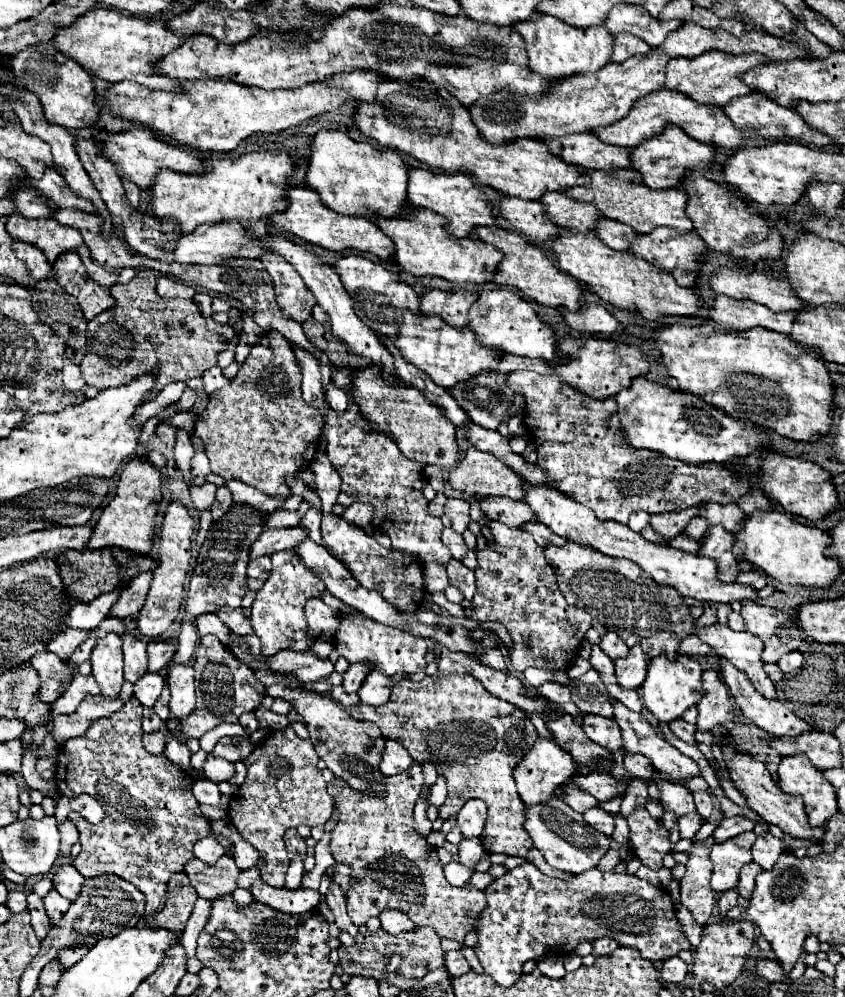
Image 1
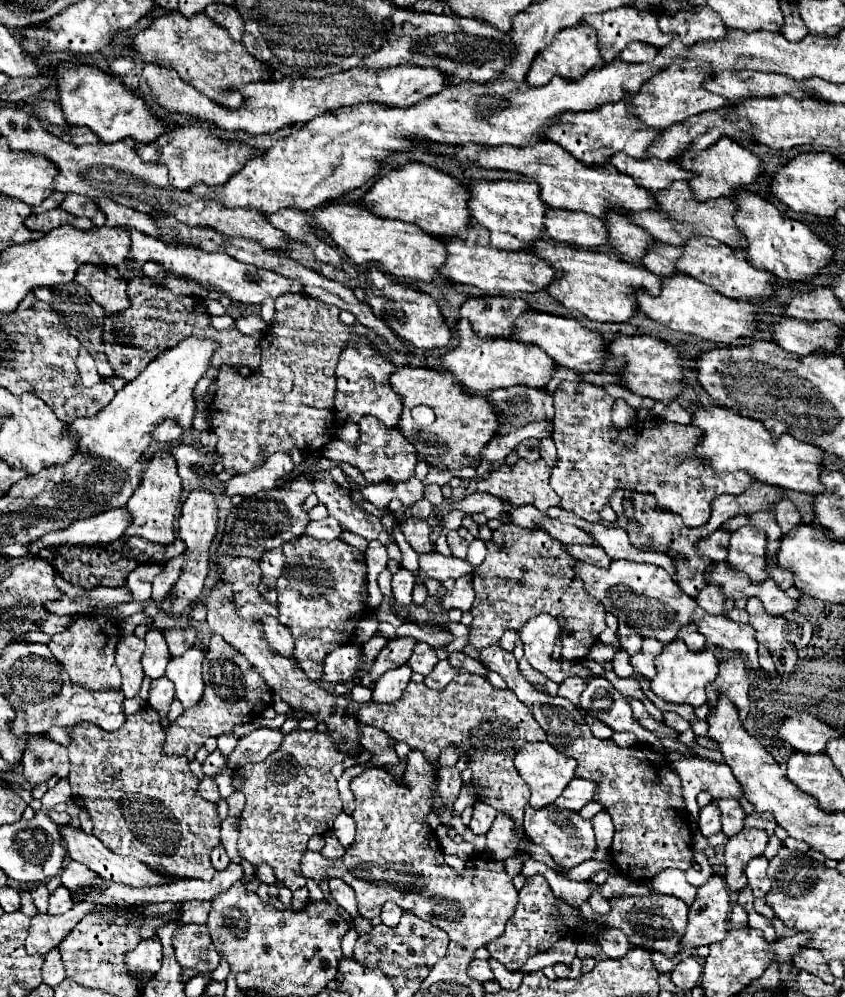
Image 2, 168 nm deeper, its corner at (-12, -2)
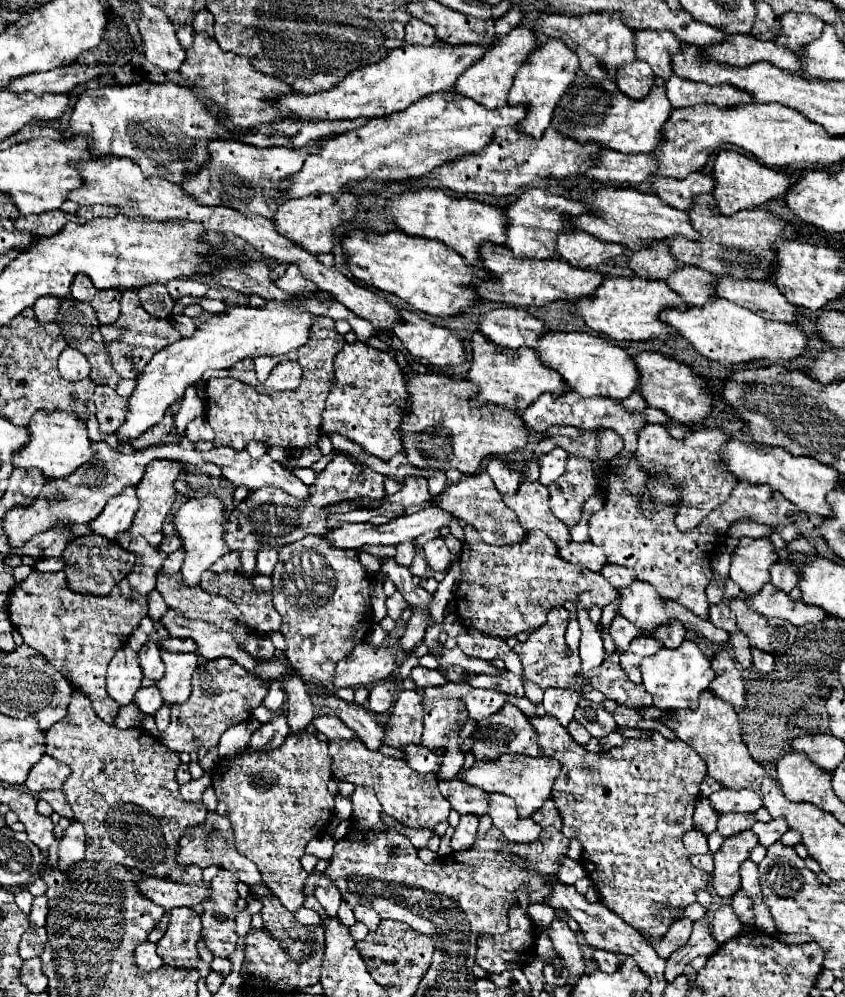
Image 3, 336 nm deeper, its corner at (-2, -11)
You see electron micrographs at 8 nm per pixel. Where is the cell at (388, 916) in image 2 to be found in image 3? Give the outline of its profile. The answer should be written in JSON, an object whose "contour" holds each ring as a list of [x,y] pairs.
{"contour":[[[358,906],[358,908],[354,908],[354,916],[358,922],[364,922],[368,926],[368,930],[374,930],[380,924],[380,916],[372,908]]]}

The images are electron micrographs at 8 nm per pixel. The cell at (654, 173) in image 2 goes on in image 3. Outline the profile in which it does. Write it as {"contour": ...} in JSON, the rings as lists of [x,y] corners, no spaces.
{"contour":[[[694,172],[694,174],[686,176],[684,180],[656,178],[654,184],[650,184],[650,186],[666,204],[686,212],[690,206],[694,206],[696,196],[714,190],[714,178],[708,174],[702,174],[702,172]]]}

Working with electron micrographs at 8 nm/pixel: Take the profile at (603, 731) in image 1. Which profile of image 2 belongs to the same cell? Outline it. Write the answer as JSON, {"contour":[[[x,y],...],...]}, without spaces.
{"contour":[[[586,715],[584,717],[586,719],[586,723],[590,725],[590,729],[592,729],[592,733],[598,737],[598,739],[610,739],[614,733],[612,733],[612,729],[608,727],[608,725],[604,725],[602,721],[598,721],[598,719],[594,719],[594,717],[590,717],[590,715]]]}

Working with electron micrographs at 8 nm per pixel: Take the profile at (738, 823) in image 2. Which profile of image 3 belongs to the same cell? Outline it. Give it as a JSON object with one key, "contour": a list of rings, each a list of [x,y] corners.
{"contour":[[[720,814],[718,820],[718,832],[728,838],[730,834],[738,834],[742,830],[750,830],[756,822],[754,814]]]}

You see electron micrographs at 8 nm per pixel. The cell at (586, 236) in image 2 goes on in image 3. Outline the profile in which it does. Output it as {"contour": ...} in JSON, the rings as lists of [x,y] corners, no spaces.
{"contour":[[[574,230],[558,236],[558,256],[576,268],[592,268],[610,258],[624,254],[620,244],[604,242],[584,230]]]}

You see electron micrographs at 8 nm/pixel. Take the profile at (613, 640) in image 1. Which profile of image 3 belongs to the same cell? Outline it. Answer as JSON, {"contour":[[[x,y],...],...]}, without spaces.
{"contour":[[[616,616],[608,628],[610,636],[614,638],[614,644],[624,652],[634,638],[642,634],[642,630],[636,624],[630,624],[628,620],[622,620],[622,616]]]}

